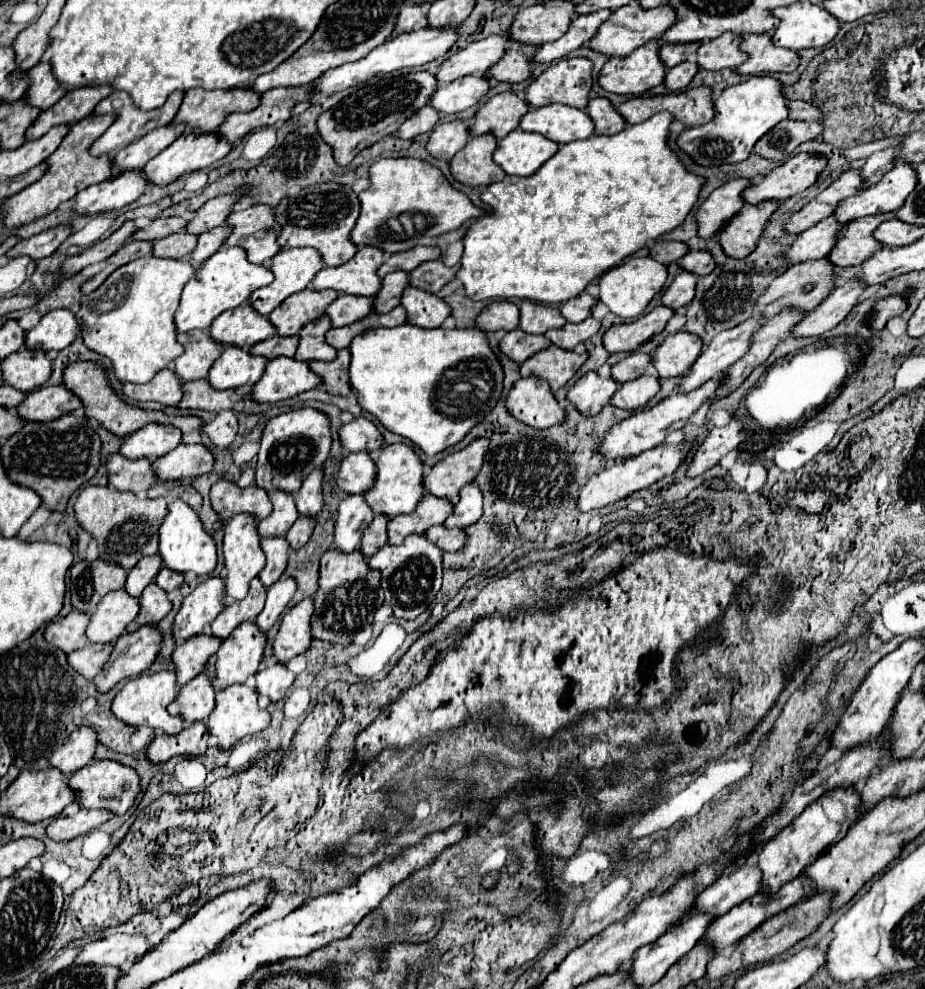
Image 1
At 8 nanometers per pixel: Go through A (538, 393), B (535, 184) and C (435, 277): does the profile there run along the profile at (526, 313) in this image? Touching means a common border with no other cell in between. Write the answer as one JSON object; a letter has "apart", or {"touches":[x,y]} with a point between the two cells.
{"A":"apart","B":{"touches":[539,303]},"C":"apart"}

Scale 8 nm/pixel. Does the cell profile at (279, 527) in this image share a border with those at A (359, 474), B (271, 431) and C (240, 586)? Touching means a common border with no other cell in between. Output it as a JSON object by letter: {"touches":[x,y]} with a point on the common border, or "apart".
{"A":"apart","B":{"touches":[282,490]},"C":{"touches":[257,530]}}

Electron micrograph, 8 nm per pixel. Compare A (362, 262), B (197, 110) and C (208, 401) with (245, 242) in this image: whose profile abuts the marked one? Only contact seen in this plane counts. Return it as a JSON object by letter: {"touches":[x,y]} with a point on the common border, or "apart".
{"A":"apart","B":"apart","C":"apart"}

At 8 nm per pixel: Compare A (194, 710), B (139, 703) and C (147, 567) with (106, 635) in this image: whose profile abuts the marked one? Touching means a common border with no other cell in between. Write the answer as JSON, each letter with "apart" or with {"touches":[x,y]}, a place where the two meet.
{"A":"apart","B":"apart","C":{"touches":[129,594]}}

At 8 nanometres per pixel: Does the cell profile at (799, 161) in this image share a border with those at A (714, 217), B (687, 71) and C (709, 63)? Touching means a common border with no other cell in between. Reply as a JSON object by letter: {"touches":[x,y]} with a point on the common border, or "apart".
{"A":{"touches":[742,192]},"B":"apart","C":"apart"}

